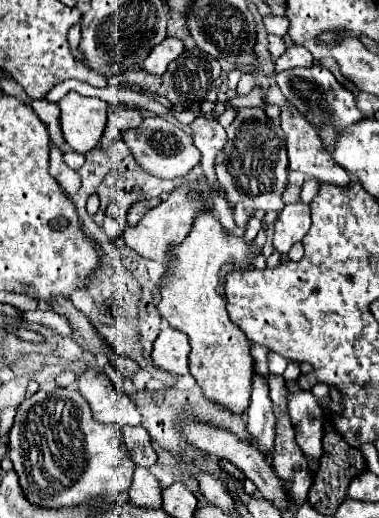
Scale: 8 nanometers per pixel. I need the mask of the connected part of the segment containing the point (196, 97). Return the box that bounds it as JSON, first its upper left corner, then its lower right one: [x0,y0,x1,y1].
[124,49,220,107]

